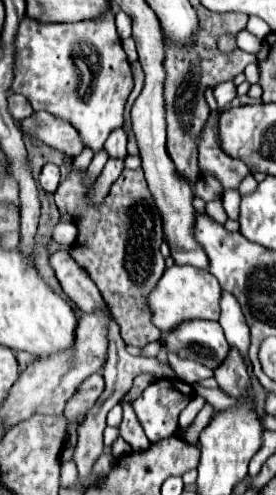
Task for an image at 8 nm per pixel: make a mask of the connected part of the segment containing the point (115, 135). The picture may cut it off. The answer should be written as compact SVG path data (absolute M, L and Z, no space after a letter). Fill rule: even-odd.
M115 129L105 141L105 151L111 159L125 159L127 157L125 145L127 145L127 135L123 133L123 129Z

